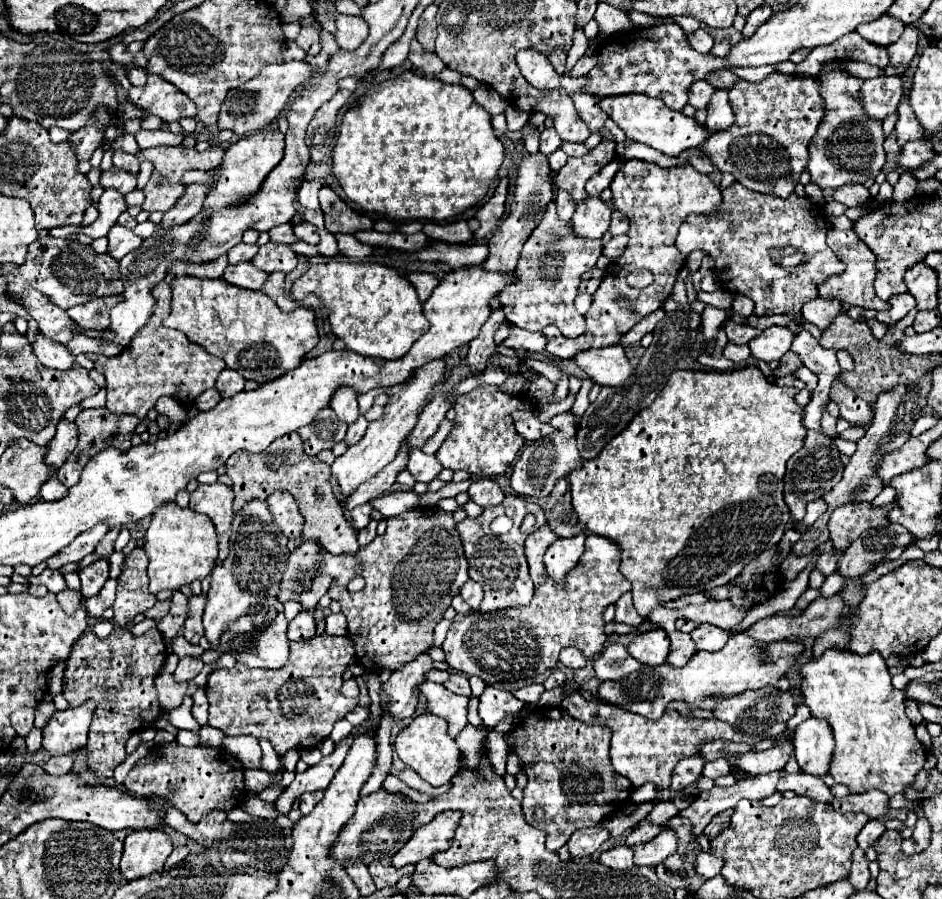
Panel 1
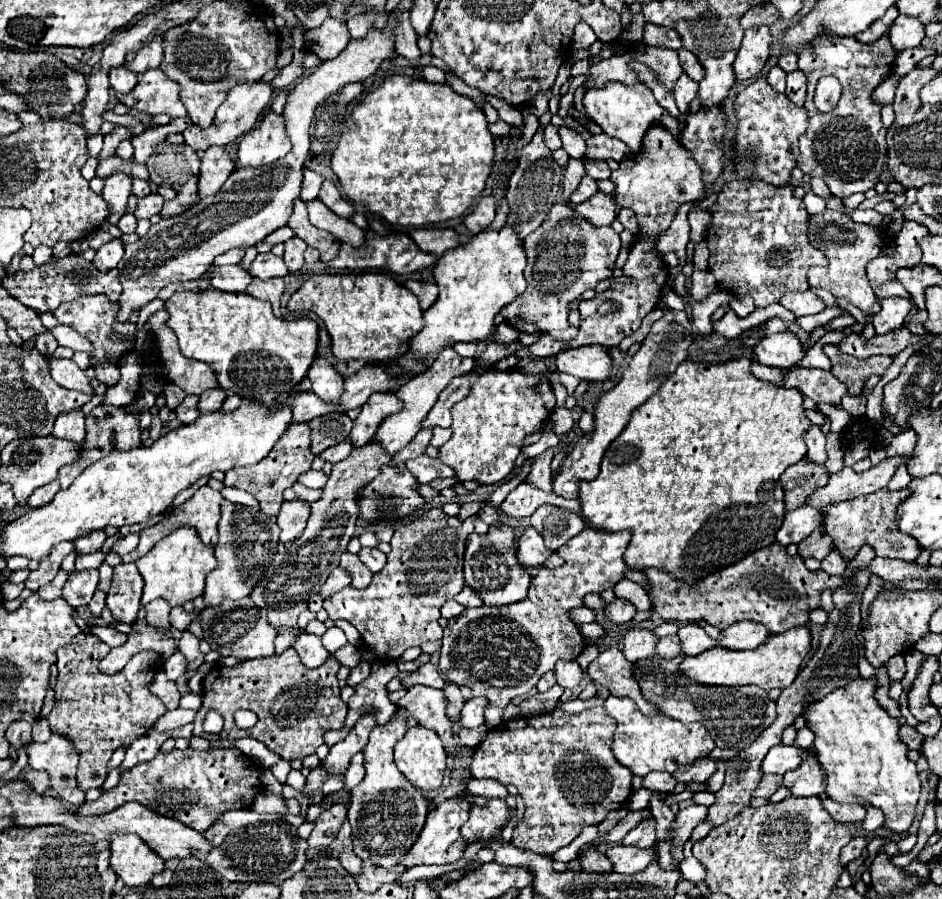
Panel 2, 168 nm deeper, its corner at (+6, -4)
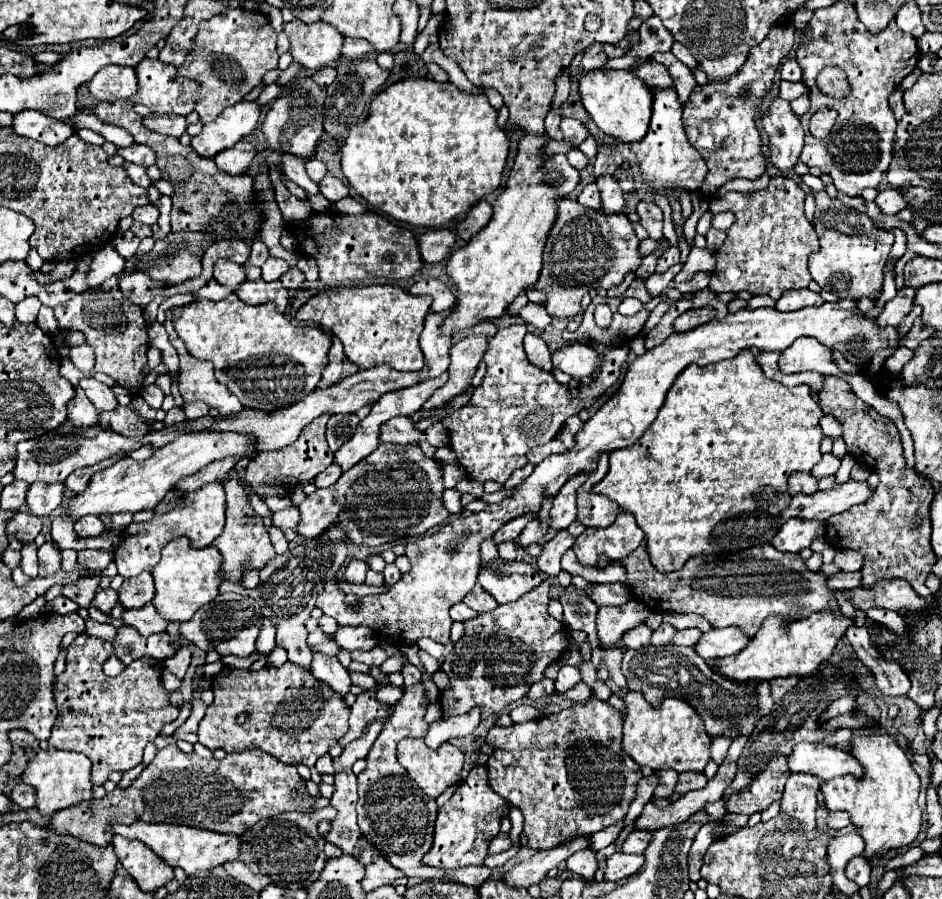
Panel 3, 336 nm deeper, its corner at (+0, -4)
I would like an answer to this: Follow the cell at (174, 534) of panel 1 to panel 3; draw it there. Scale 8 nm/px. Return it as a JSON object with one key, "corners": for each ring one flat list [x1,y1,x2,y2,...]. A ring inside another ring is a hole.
{"corners":[[186,536,174,538,172,542,168,542,168,546,164,546,160,562,152,568,152,576,156,584,156,594,152,604,170,622,190,620,200,606,208,604,212,598,218,596,218,586,222,584,218,574,220,564,222,564,222,556,214,546,192,548]]}

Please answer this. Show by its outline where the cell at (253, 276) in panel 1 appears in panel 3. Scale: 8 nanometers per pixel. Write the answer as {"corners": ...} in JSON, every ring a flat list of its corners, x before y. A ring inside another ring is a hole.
{"corners":[[218,260,214,264,214,278,230,290,238,290,240,284,244,284,244,280,246,280,244,266,230,262,230,260]]}

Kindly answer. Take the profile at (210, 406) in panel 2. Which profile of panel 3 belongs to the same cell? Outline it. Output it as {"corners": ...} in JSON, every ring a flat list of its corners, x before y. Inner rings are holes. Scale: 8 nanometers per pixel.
{"corners":[[196,402,196,404,184,404,182,406,184,412,186,412,186,418,194,420,194,418,202,418,202,416,208,416,210,412,210,406,206,402]]}

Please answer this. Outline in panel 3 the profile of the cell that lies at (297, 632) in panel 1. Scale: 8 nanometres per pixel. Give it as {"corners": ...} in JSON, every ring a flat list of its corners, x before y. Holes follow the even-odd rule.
{"corners":[[314,652,312,654,310,670,312,670,312,674,318,680,326,682,334,692,340,692,342,696,346,696,350,692,350,676,348,676,348,670,338,662,336,656]]}

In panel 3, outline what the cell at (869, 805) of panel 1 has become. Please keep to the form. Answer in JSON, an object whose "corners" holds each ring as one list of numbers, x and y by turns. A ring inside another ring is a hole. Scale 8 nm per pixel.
{"corners":[[830,812,828,814,828,828,834,828,834,830,842,830,844,826,850,824,850,816,848,812]]}

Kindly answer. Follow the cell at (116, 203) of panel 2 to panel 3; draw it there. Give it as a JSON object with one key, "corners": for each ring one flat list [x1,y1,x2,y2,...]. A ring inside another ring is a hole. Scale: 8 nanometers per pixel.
{"corners":[[124,164,124,170,126,170,128,178,130,178,134,184,138,184,138,186,142,186,142,188,148,188,148,186,152,184,150,178,148,178,148,174,146,174,146,168,140,168,138,164]]}

